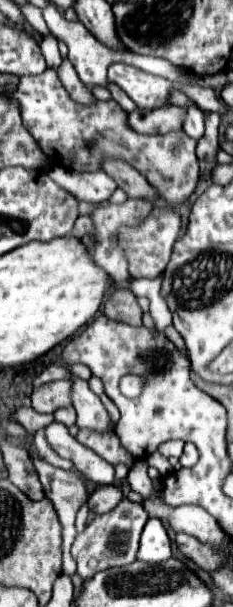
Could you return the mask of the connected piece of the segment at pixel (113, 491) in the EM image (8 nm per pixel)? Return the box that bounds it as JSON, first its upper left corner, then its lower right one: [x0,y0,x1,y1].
[88,485,122,513]

